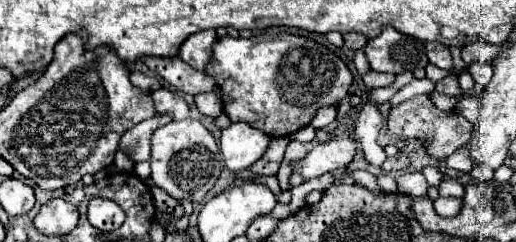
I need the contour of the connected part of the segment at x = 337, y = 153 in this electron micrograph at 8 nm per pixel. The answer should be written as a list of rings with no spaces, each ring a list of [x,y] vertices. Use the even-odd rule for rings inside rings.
[[[335,138],[323,144],[317,144],[303,160],[291,162],[293,172],[299,172],[303,180],[317,178],[325,172],[333,172],[337,168],[347,166],[353,160],[353,154],[357,150],[355,140],[351,138]]]

